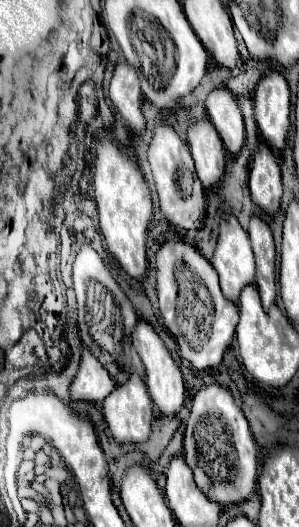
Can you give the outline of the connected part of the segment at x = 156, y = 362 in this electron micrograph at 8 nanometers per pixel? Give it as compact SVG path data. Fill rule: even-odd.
M139 320L135 332L133 332L133 346L139 352L145 370L147 370L147 390L151 394L151 400L155 402L155 406L165 414L165 416L173 416L181 410L183 402L185 402L185 384L183 384L183 374L179 370L179 366L175 364L175 360L171 358L169 350L165 348L163 340L159 338L159 334L153 330L153 326L147 320Z

